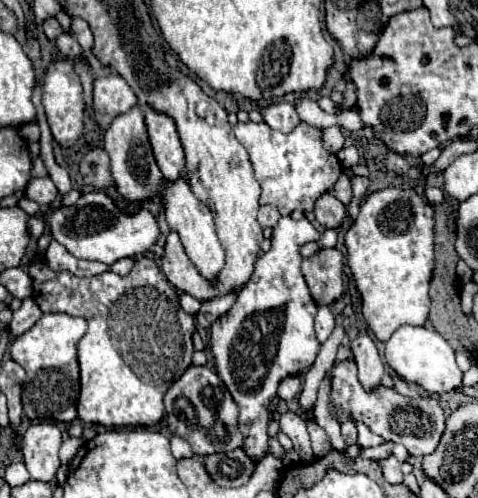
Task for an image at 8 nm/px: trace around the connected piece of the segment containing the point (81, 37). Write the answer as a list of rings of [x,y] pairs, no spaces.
[[[74,18],[70,32],[72,32],[72,36],[80,42],[80,46],[82,46],[84,50],[92,50],[92,48],[94,48],[94,36],[92,36],[92,32],[90,32],[90,26],[88,26],[84,20]]]

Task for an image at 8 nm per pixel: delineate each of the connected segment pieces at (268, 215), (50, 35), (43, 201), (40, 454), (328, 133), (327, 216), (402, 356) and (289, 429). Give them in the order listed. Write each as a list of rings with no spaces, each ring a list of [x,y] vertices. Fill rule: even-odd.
[[[262,206],[258,212],[258,224],[262,228],[272,228],[280,220],[280,212],[274,206]]]
[[[48,18],[48,20],[42,24],[42,28],[44,28],[44,34],[46,34],[48,40],[56,40],[56,38],[62,34],[62,28],[60,28],[60,24],[56,22],[56,18]]]
[[[50,176],[44,178],[32,178],[28,188],[26,188],[26,196],[34,202],[38,202],[40,206],[52,204],[58,198],[58,188],[54,188],[54,182]]]
[[[54,423],[32,424],[24,434],[24,464],[30,472],[30,480],[54,480],[60,468],[58,450],[62,444],[62,434]]]
[[[330,126],[326,130],[322,130],[322,142],[324,142],[324,148],[332,154],[338,154],[340,148],[344,148],[344,134],[342,134],[342,128],[340,126]]]
[[[326,192],[316,200],[314,214],[324,228],[338,228],[346,216],[346,206]]]
[[[402,326],[386,342],[386,362],[408,382],[422,386],[430,394],[456,390],[462,384],[462,370],[456,364],[454,348],[432,326]]]
[[[286,412],[280,418],[280,430],[288,434],[288,438],[294,444],[294,450],[298,452],[302,462],[312,462],[314,454],[310,448],[310,436],[306,432],[306,422],[302,420],[302,416],[294,414],[294,412]]]

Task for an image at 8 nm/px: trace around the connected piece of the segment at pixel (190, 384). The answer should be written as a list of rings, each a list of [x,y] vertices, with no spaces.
[[[190,366],[180,380],[176,380],[166,396],[166,424],[172,434],[182,436],[190,442],[192,452],[198,456],[210,456],[218,452],[230,452],[242,448],[244,440],[238,430],[238,408],[230,392],[224,388],[224,382],[218,374],[206,366]]]

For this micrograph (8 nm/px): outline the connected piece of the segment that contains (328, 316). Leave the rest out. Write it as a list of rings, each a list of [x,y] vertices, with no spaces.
[[[320,306],[318,308],[314,328],[316,328],[316,336],[318,336],[320,342],[324,342],[332,334],[332,330],[334,330],[334,314],[332,314],[330,306]]]

